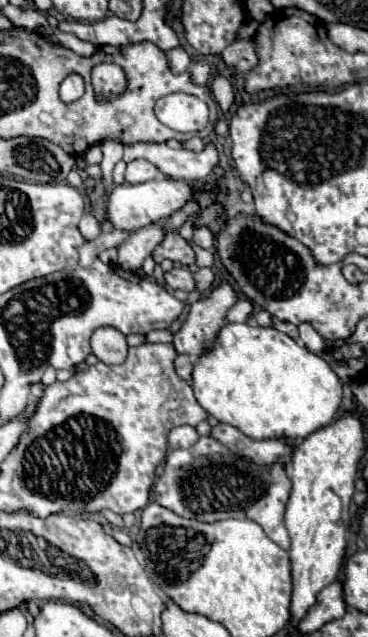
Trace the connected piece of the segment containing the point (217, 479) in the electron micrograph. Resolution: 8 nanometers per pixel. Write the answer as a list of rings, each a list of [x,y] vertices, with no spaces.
[[[200,437],[194,447],[168,453],[164,471],[152,487],[152,497],[158,505],[186,519],[214,523],[230,517],[248,517],[256,521],[274,543],[288,549],[290,537],[284,527],[284,509],[290,497],[290,487],[292,483],[278,463],[258,467],[256,463],[250,463],[250,459],[236,457],[212,437]]]

